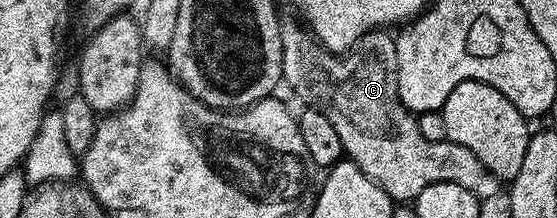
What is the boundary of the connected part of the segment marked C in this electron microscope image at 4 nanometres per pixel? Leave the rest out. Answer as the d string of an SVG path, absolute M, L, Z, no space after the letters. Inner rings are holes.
M284 20L281 25L281 59L285 85L301 100L307 101L303 103L333 123L334 130L340 135L344 154L355 162L362 173L369 175L369 179L376 181L389 194L392 202L414 202L415 196L433 183L457 183L457 187L465 187L465 191L480 199L497 196L501 188L499 178L486 169L481 159L473 155L473 151L452 141L430 141L421 135L416 114L403 106L397 91L394 36L387 31L372 31L366 34L365 41L371 44L371 54L368 57L363 53L355 53L356 51L346 55L332 53L331 50L324 49L306 28L298 29L293 22Z

